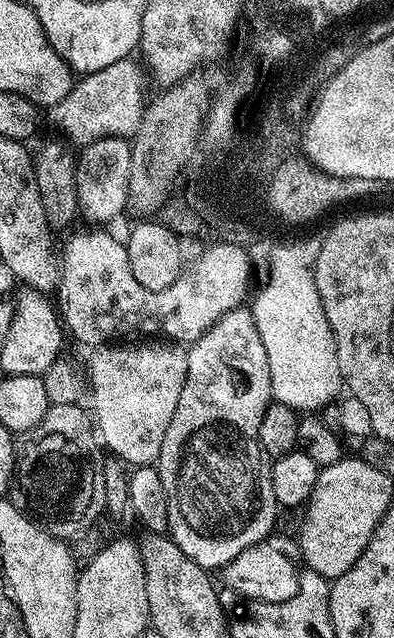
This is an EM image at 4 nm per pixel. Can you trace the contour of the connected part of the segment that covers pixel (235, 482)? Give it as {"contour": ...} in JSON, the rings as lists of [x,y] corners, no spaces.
{"contour":[[[237,308],[226,312],[199,339],[187,347],[187,352],[186,384],[182,384],[182,396],[178,396],[178,408],[174,408],[174,420],[170,420],[170,428],[166,428],[166,436],[162,440],[158,469],[168,497],[170,537],[176,542],[178,548],[182,548],[182,552],[186,552],[186,556],[190,556],[190,559],[196,561],[207,571],[216,572],[227,565],[228,562],[234,560],[243,549],[258,544],[263,538],[271,535],[274,530],[272,525],[276,522],[278,507],[274,500],[274,488],[270,484],[270,466],[266,461],[264,449],[260,447],[260,437],[258,436],[262,416],[266,412],[268,403],[273,401],[270,364],[266,360],[266,348],[262,348],[262,336],[258,336],[256,320],[251,309],[248,308]]]}

